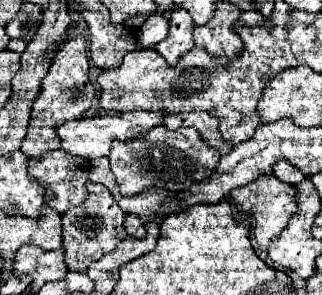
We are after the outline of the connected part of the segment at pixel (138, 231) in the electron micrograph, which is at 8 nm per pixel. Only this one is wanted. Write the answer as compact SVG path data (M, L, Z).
M132 214L124 216L124 230L128 232L128 236L134 236L134 238L144 238L144 234L146 234L140 218L132 218Z

